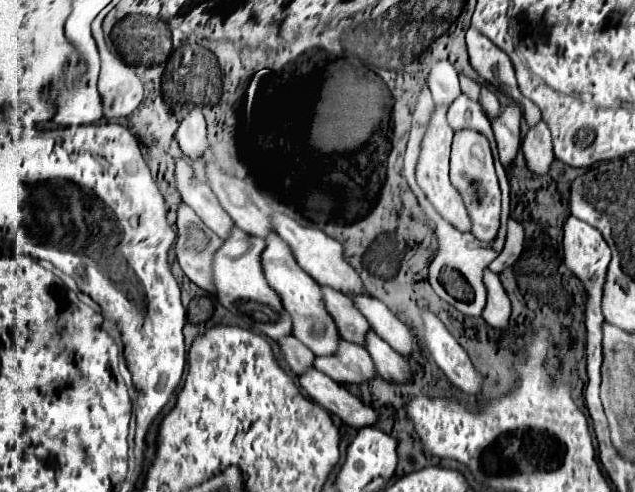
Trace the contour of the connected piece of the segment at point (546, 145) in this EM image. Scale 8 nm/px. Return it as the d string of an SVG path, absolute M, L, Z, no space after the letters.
M544 121L536 123L536 127L530 127L528 133L522 139L522 151L526 155L528 167L542 175L548 171L550 163L554 161L552 153L552 139L550 139L550 129Z

